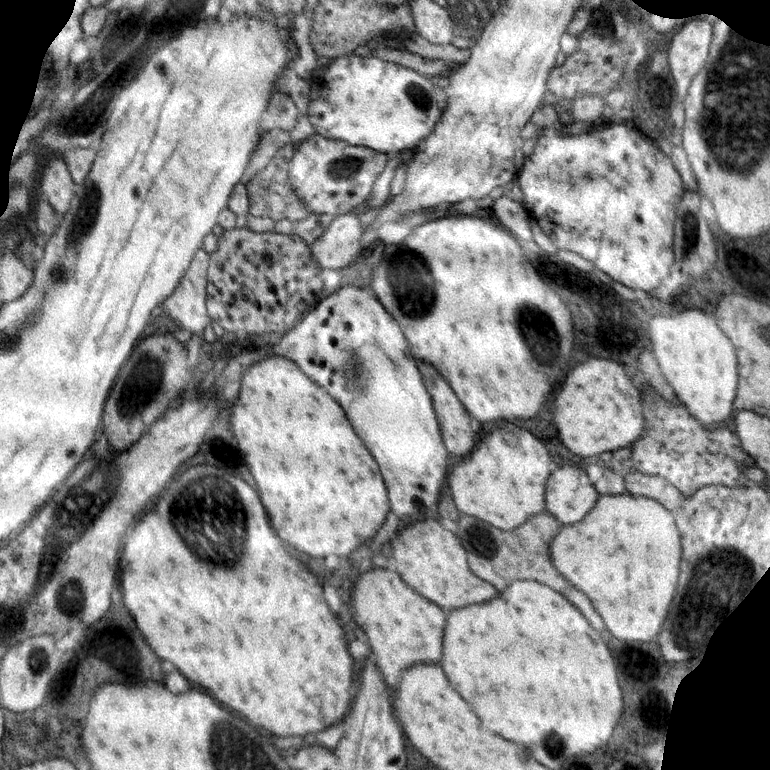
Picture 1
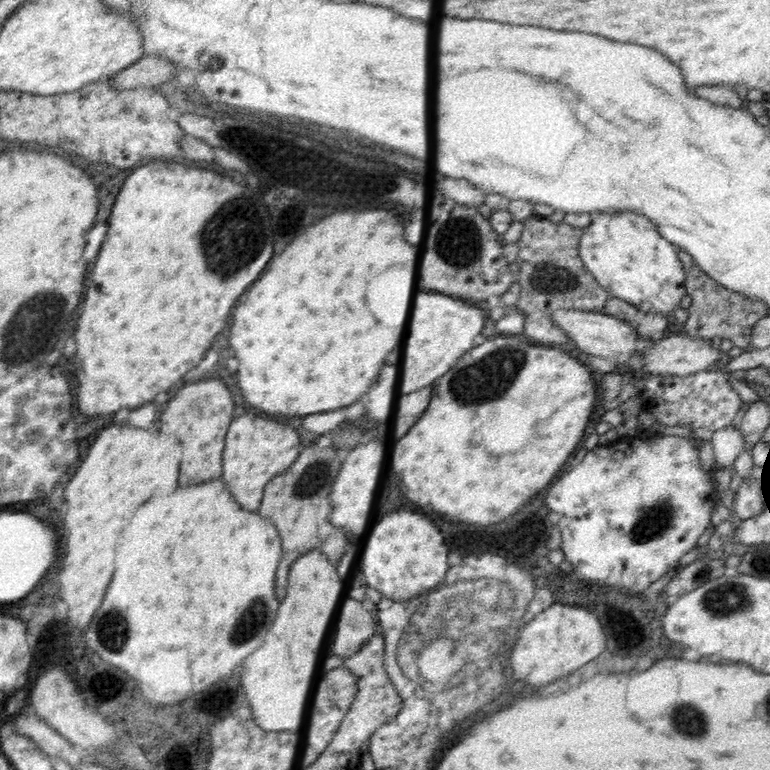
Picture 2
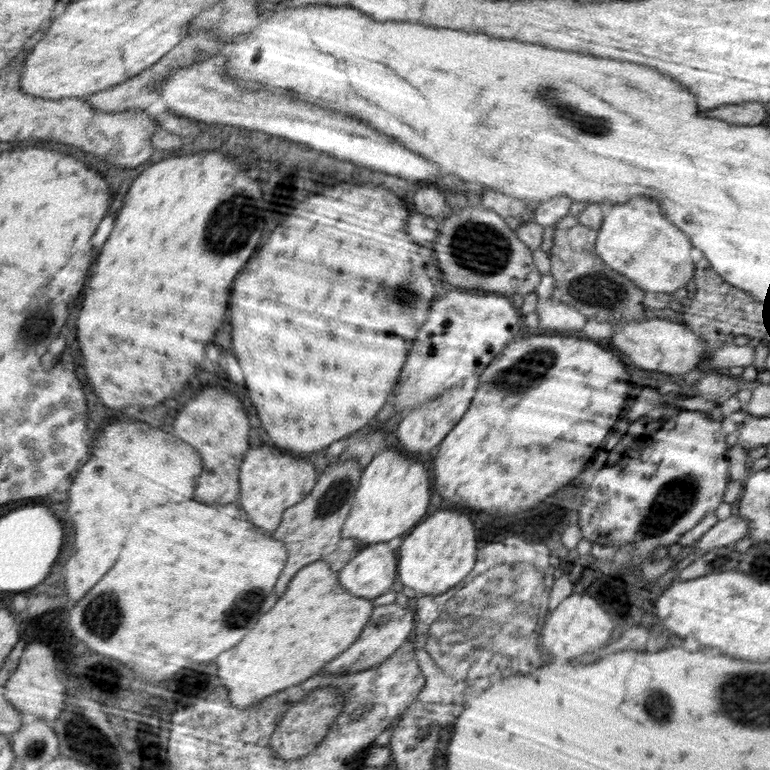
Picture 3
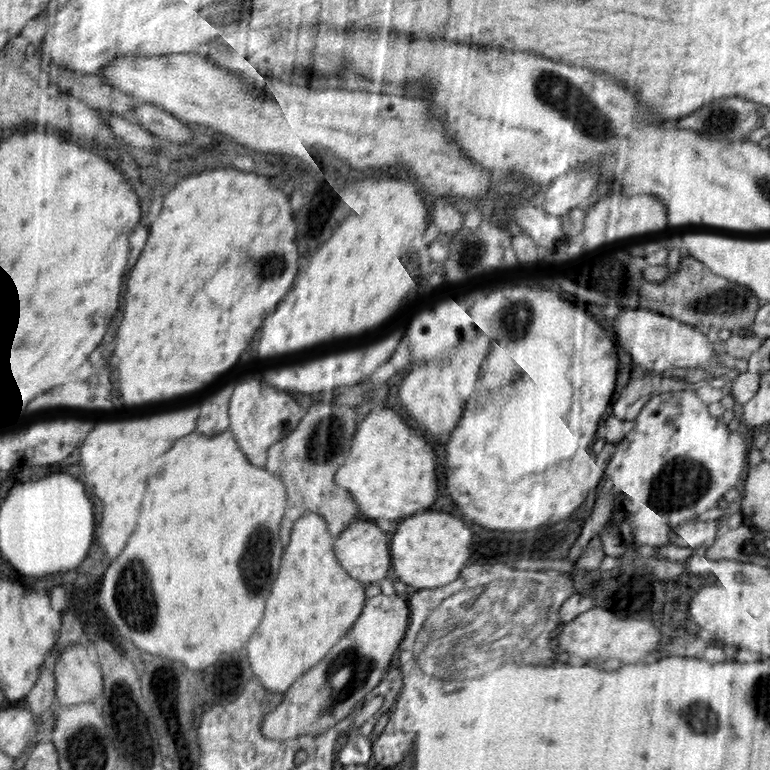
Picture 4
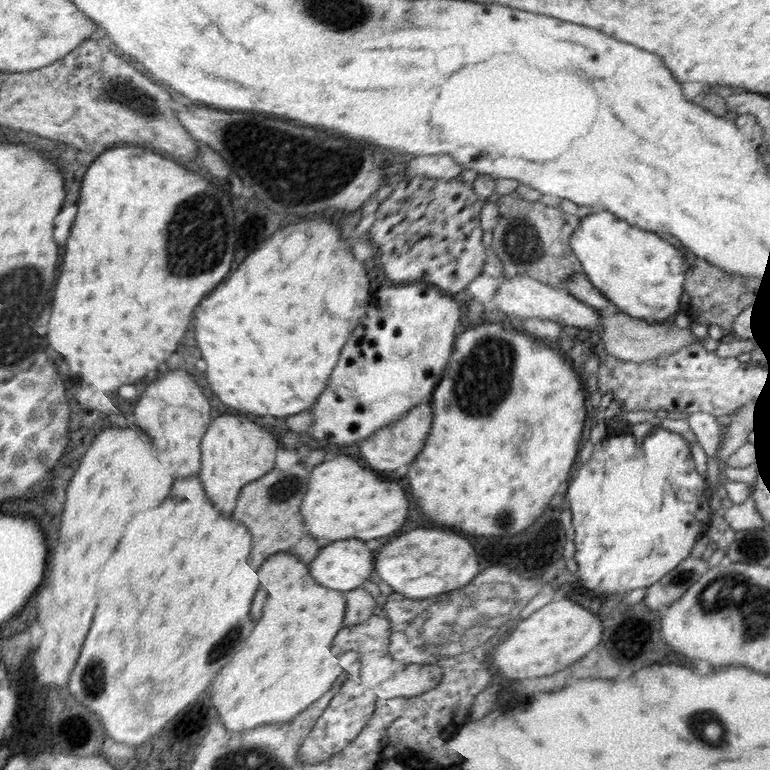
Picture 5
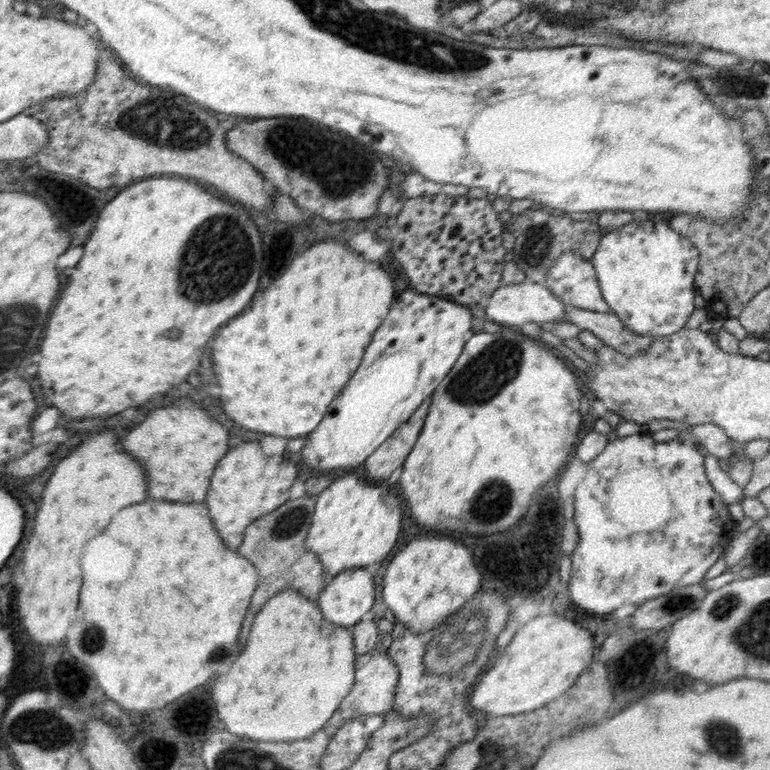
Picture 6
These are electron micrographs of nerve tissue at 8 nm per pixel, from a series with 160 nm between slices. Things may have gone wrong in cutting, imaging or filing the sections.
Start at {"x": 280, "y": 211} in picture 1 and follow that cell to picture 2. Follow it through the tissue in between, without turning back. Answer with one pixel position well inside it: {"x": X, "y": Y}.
{"x": 553, "y": 278}

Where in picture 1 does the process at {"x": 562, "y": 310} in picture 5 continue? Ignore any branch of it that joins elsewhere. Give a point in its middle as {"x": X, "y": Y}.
{"x": 338, "y": 247}

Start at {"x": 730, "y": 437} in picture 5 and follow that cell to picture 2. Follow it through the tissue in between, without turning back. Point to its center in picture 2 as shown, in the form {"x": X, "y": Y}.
{"x": 754, "y": 420}

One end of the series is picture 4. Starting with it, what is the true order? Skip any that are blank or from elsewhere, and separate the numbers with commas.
4, 3, 2, 5, 6, 1

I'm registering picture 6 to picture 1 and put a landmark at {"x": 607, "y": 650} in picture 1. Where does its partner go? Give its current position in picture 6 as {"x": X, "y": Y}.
{"x": 195, "y": 689}

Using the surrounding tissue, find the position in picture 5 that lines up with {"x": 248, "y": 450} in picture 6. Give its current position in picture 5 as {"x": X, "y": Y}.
{"x": 225, "y": 428}

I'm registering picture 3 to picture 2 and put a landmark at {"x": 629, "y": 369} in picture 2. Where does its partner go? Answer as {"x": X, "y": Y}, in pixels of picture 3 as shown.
{"x": 646, "y": 365}

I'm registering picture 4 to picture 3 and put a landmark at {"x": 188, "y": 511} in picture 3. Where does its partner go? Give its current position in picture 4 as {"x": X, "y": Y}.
{"x": 182, "y": 461}

